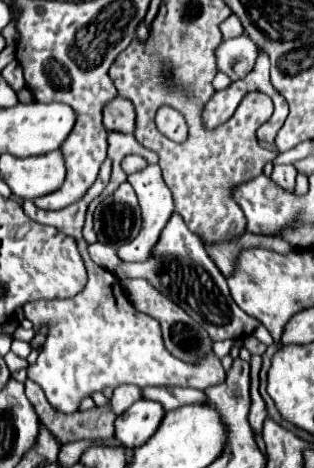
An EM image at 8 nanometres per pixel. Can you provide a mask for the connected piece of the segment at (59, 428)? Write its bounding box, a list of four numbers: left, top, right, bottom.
[24,379,114,443]

